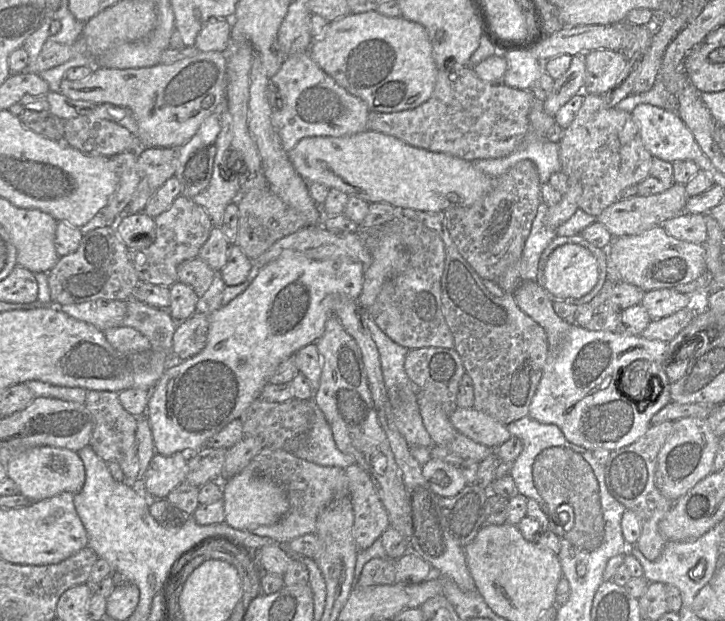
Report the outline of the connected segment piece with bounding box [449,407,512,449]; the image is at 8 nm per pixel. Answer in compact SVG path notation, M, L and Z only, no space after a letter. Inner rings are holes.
M457 407L449 420L460 433L491 449L498 448L512 436L506 425L473 407Z

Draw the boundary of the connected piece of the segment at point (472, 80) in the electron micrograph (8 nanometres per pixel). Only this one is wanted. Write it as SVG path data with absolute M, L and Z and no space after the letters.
M471 66L438 70L431 97L420 106L392 113L370 111L367 130L394 136L408 145L444 152L464 160L494 159L513 153L529 131L534 95L501 83L481 80Z

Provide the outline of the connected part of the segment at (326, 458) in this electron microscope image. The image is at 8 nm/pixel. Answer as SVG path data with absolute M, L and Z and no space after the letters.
M314 395L308 400L310 401L310 407L313 411L312 422L305 440L293 452L293 454L301 459L307 460L320 466L340 467L342 469L346 469L348 466L355 464L356 460L353 455L343 453L338 449L333 436L332 428L327 422L325 415L316 404Z

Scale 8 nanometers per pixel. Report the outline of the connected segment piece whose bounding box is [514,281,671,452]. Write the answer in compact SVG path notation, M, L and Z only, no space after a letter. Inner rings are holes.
M523 281L514 299L545 330L548 340L543 375L529 406L529 416L534 420L555 424L569 442L589 451L614 451L638 440L650 427L651 418L671 402L671 383L665 373L667 342L591 331L564 320L555 313L552 297L536 281ZM636 360L648 361L648 372L626 370ZM651 378L654 383L650 387Z

